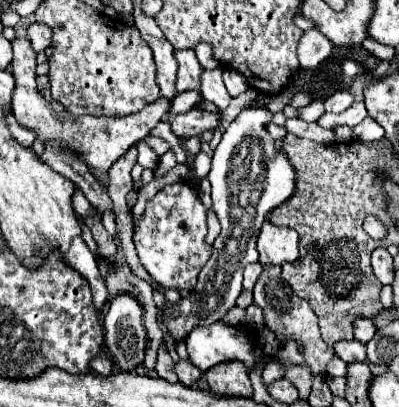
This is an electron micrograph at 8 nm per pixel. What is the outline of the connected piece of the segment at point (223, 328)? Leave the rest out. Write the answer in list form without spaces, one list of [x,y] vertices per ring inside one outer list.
[[[224,321],[210,327],[196,327],[186,339],[190,361],[206,373],[210,367],[226,361],[240,361],[250,371],[256,363],[252,331],[248,327],[232,327]]]

